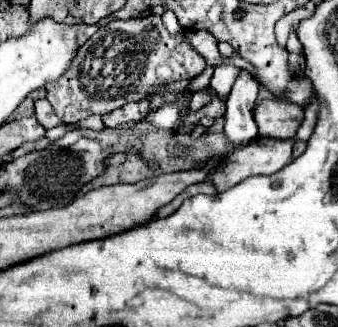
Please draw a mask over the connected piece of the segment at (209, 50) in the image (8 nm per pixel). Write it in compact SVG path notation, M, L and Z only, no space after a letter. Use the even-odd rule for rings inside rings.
M195 30L195 32L189 32L187 38L189 38L191 46L193 46L209 64L217 66L217 64L223 60L223 56L221 56L219 50L217 50L217 40L215 40L215 36L211 36L209 32L199 32L199 30Z

